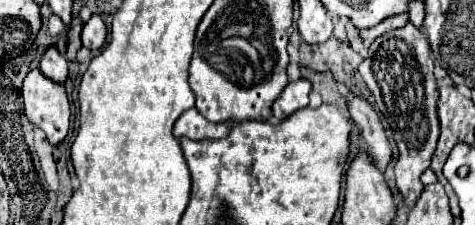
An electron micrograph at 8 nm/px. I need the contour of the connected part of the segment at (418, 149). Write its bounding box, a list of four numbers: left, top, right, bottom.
[358,23,440,207]

